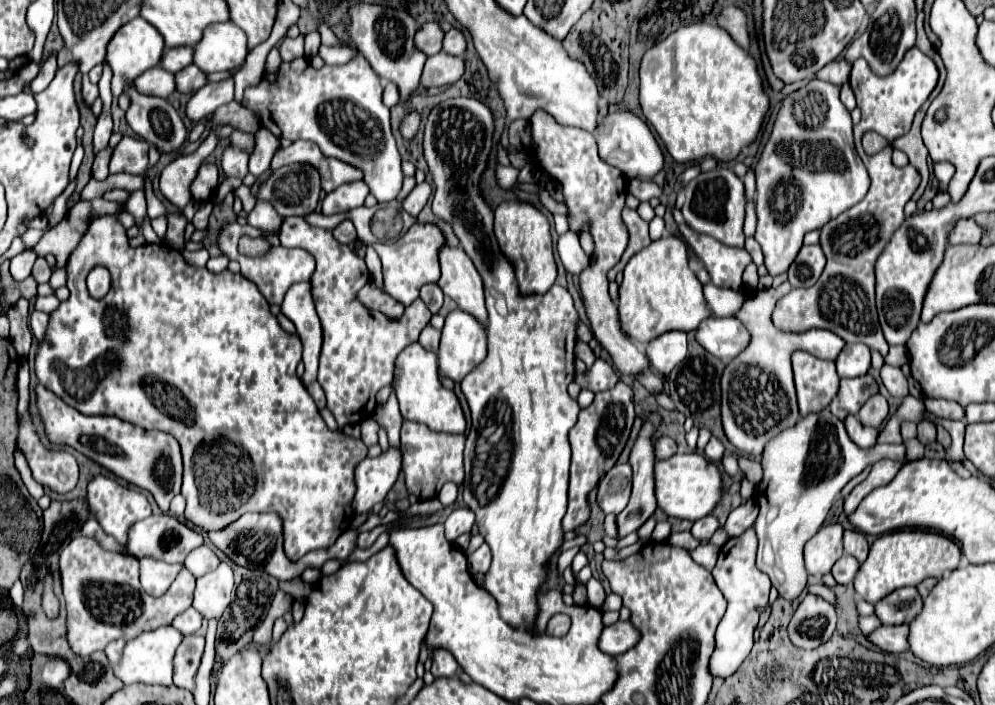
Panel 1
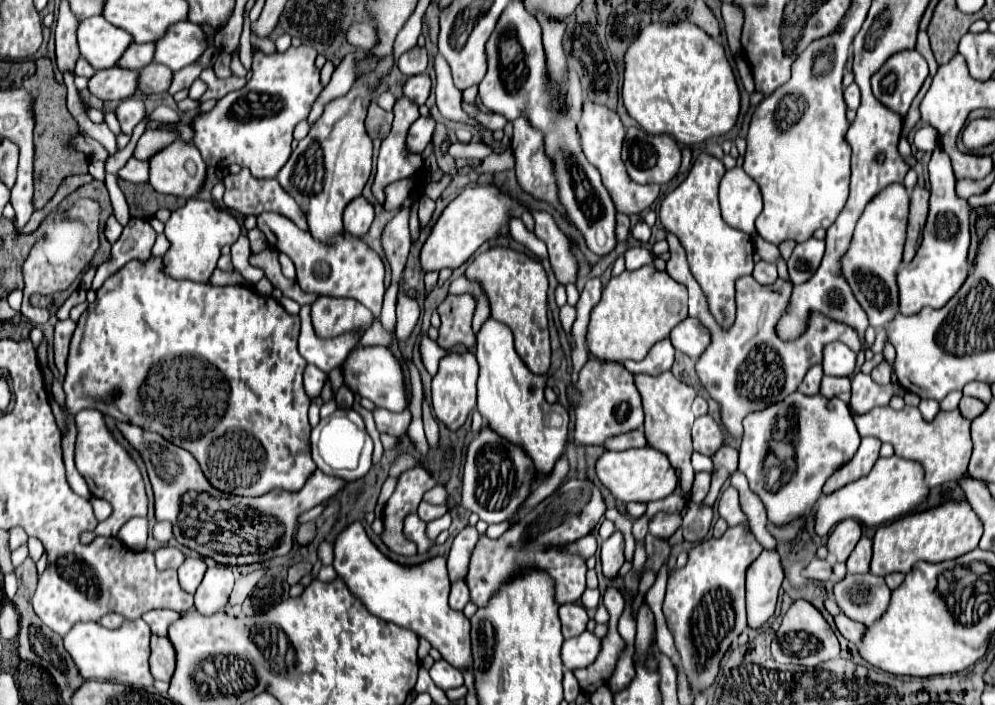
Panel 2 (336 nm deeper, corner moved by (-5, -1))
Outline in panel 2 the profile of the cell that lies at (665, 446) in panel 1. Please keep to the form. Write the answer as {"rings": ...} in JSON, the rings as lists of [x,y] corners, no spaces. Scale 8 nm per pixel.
{"rings":[[[634,429],[622,435],[616,435],[616,439],[606,439],[604,449],[608,451],[626,451],[632,447],[646,447],[646,437],[642,429]]]}

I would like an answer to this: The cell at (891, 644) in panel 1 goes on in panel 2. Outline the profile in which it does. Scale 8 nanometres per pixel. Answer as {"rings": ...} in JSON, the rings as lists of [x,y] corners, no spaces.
{"rings":[[[842,613],[834,617],[834,623],[836,623],[838,631],[842,633],[842,637],[846,637],[846,639],[852,641],[852,643],[860,643],[862,633],[864,633],[864,629],[866,629],[862,623],[852,621],[852,619],[848,619],[848,617],[842,615]]]}

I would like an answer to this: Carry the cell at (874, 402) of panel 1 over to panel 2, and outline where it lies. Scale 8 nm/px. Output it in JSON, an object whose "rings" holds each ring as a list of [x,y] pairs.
{"rings":[[[884,359],[878,367],[872,369],[872,379],[880,385],[890,385],[890,375],[892,375],[892,367],[890,363]]]}

